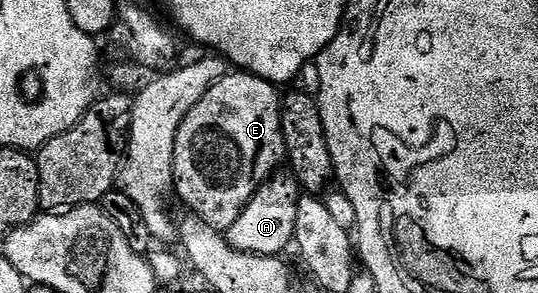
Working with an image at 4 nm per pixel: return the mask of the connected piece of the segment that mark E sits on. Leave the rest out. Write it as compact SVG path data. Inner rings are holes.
M228 72L197 100L177 132L174 193L179 193L194 217L220 232L226 232L241 216L251 197L284 161L281 94L275 90L255 74Z

